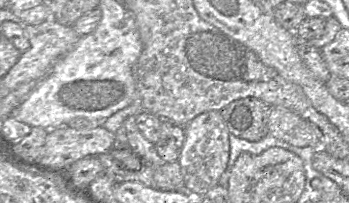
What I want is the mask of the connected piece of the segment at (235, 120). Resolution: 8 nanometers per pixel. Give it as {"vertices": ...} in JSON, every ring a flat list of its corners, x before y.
{"vertices":[[248,97,231,102,219,112,231,135,257,142,268,134,270,109,269,104]]}

